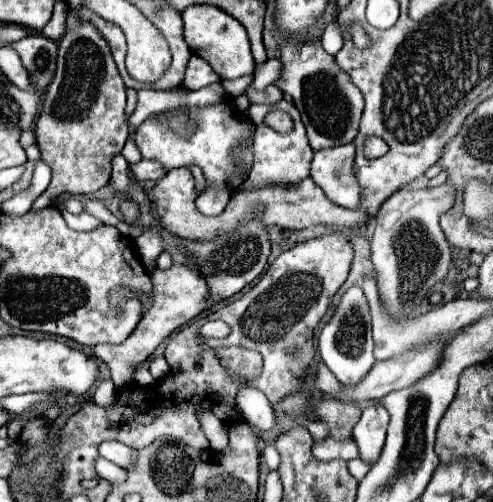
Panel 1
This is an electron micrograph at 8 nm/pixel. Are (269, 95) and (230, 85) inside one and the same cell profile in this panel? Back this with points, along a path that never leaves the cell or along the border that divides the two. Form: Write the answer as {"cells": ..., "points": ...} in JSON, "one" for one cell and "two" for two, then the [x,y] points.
{"cells":"two","points":[[244,94],[246,88],[251,83],[253,83]]}

